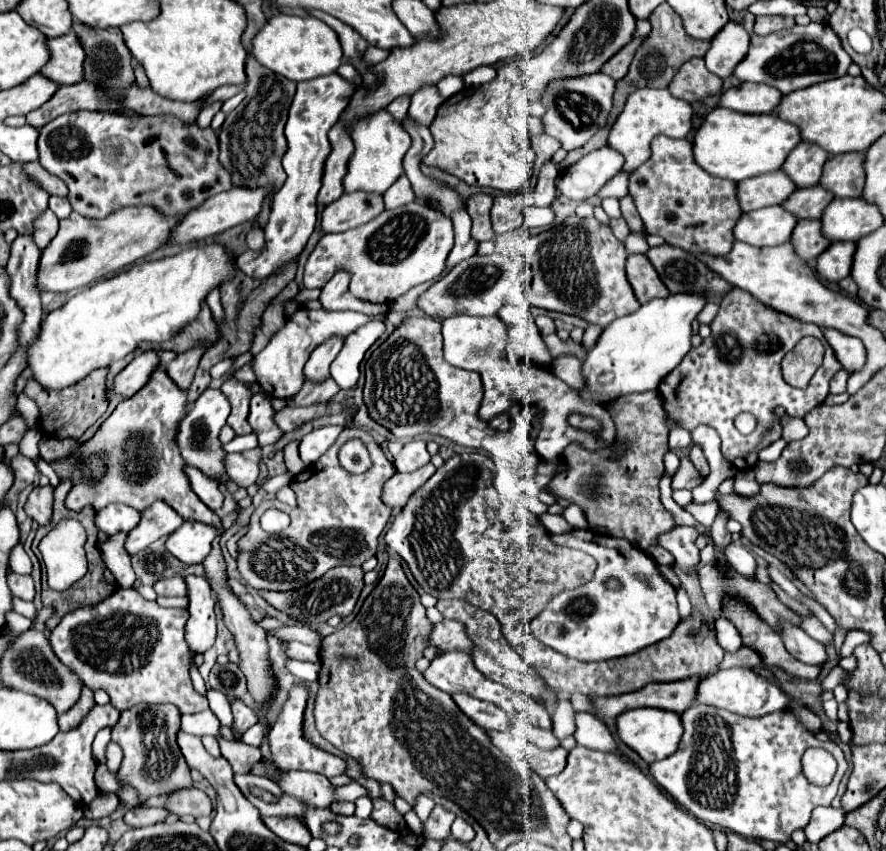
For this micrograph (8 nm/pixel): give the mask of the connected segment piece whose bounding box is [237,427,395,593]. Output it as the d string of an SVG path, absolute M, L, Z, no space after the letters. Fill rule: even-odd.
M345 427L337 441L331 445L331 449L321 455L321 459L313 465L309 465L303 473L295 475L293 481L291 481L291 487L293 491L297 493L297 501L299 501L299 507L297 509L287 509L285 503L277 501L277 499L271 499L271 501L263 501L259 507L259 513L255 509L253 513L253 523L251 523L251 529L237 541L239 545L239 559L237 559L237 567L239 567L239 573L243 577L243 581L251 587L255 587L257 591L265 589L265 591L295 591L295 589L301 589L305 587L307 583L323 577L329 569L333 567L339 567L339 565L363 565L367 559L375 557L377 555L377 547L379 547L379 535L385 531L387 523L389 523L389 517L393 513L393 507L385 505L381 495L383 495L383 485L385 481L395 473L395 467L393 463L385 457L383 449L379 447L379 443L375 441L375 437L371 437L367 431L363 429L351 429L351 427ZM353 437L359 437L359 439L365 439L365 445L371 453L371 459L373 459L373 467L365 473L365 475L345 475L345 471L341 471L341 465L337 461L337 453L341 449L341 445L347 441L347 439L353 439ZM267 509L283 509L285 513L289 513L291 517L291 527L285 529L285 533L281 535L269 535L261 529L259 525L259 519L261 515L267 511Z

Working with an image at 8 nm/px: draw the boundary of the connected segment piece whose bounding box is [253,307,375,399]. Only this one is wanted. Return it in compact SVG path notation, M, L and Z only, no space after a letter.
M301 307L295 315L291 315L287 319L287 325L271 337L269 345L253 357L253 371L257 375L257 383L271 397L291 399L301 389L303 367L305 367L311 351L317 345L321 345L325 339L329 339L329 335L347 337L349 333L353 333L363 323L369 323L371 319L375 319L375 315L363 315L363 313L354 311L311 310Z

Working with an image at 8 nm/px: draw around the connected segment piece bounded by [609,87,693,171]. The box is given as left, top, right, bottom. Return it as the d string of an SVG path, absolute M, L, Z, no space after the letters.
M637 89L633 95L629 95L625 109L617 117L615 125L611 127L609 133L609 145L625 157L625 167L627 171L635 171L639 165L645 163L645 159L651 157L651 141L655 135L663 133L669 137L687 137L691 131L693 123L693 109L687 101L677 99L669 93L669 89Z

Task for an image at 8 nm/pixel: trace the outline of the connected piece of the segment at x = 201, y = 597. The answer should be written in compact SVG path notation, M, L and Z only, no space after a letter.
M187 575L189 597L189 621L185 627L185 639L193 651L205 653L215 641L215 597L207 579Z

